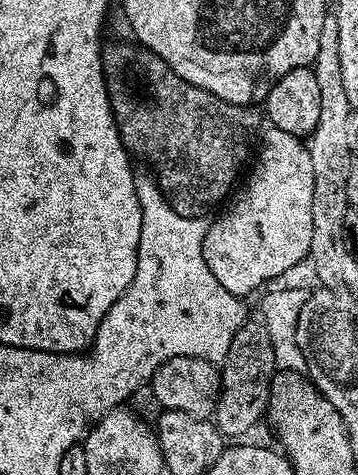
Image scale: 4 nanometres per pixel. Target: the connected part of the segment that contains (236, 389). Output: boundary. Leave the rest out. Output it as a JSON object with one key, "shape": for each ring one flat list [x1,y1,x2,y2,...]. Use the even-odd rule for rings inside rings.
{"shape":[[246,318,245,323,235,333,227,357,219,365,221,373,221,396,217,399,215,422,222,436,245,435,257,422,266,418,269,410,269,390,271,381,279,370,275,359,275,348,271,345,271,333,260,318]]}

